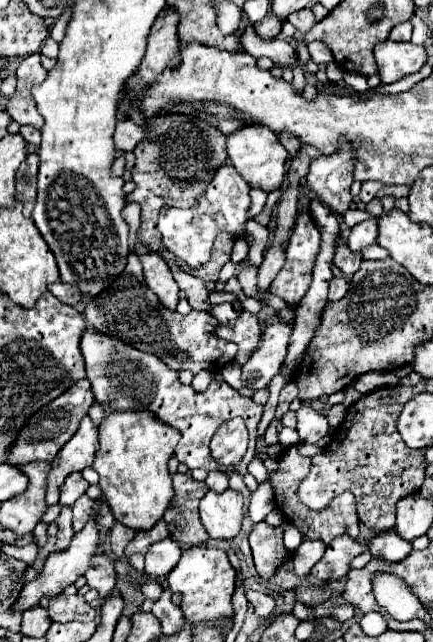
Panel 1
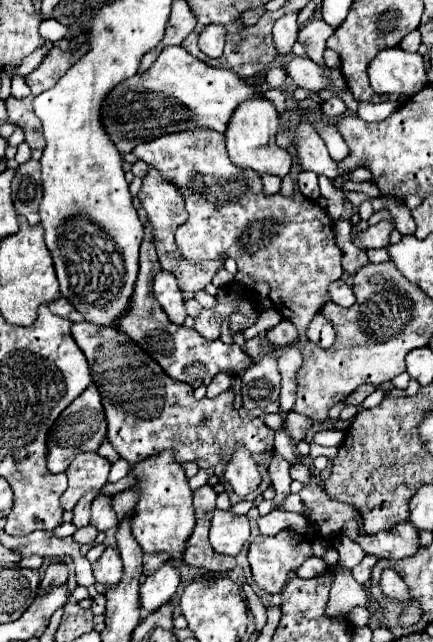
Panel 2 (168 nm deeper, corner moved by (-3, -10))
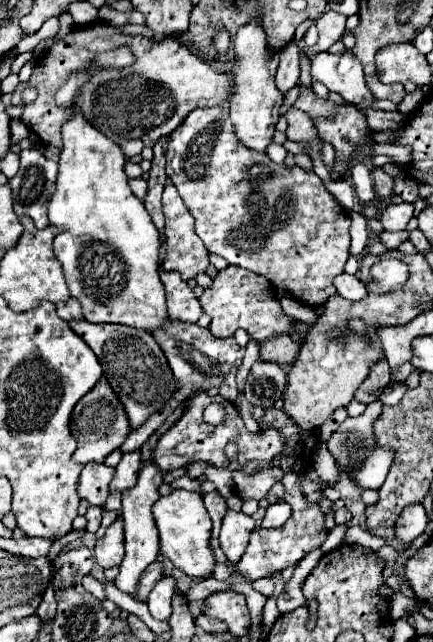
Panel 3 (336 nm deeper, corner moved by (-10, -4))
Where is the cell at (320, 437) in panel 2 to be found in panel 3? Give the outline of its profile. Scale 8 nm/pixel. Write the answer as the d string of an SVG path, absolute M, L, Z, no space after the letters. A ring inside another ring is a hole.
M379 400L371 402L371 406L367 406L367 410L361 416L357 416L357 418L345 418L341 422L341 426L327 440L327 448L333 454L337 466L341 468L341 472L345 472L345 474L355 472L353 480L355 480L355 486L359 490L365 490L365 488L379 490L379 486L383 486L383 482L385 482L385 478L389 474L393 456L395 456L395 452L391 448L381 448L375 442L373 422L375 422L375 418L379 418L381 410L383 410L383 404Z

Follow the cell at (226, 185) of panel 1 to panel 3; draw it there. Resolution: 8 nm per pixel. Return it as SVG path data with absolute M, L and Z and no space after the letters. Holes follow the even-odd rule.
M229 102L193 110L171 134L167 144L167 176L195 218L195 232L209 252L223 256L229 264L269 276L275 288L291 292L295 300L307 306L319 306L337 292L331 282L343 272L349 258L349 212L333 198L315 172L307 172L299 166L289 168L285 164L275 164L267 154L247 150L247 146L235 138Z

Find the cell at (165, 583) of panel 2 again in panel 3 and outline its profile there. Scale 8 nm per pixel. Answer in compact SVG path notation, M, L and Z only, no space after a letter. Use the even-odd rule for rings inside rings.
M161 578L155 588L151 590L149 594L149 600L147 600L147 606L149 606L149 612L155 620L161 620L161 622L169 622L171 614L173 614L173 608L171 608L171 598L175 594L177 586L175 586L175 580L173 578Z

